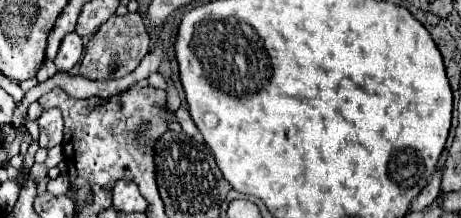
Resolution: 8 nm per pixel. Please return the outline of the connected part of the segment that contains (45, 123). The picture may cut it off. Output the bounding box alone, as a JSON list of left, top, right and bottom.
[38,109,62,149]

